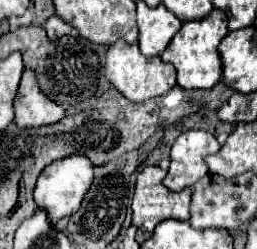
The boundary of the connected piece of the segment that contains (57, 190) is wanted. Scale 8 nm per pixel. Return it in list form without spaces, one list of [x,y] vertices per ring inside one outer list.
[[[65,157],[61,161],[53,161],[51,165],[47,165],[43,169],[43,173],[37,179],[33,199],[35,199],[39,209],[47,211],[49,223],[57,225],[59,219],[73,215],[79,209],[79,205],[81,205],[85,193],[89,191],[91,183],[93,183],[93,165],[87,157]]]

